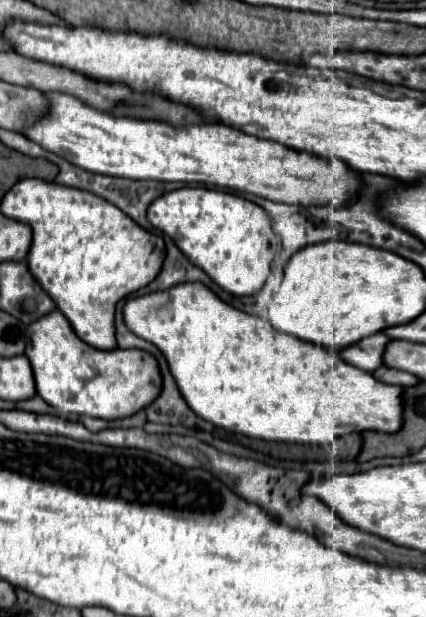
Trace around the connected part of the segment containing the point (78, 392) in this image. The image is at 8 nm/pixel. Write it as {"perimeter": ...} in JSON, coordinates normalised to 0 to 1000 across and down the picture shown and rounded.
{"perimeter":[[[124,502],[63,528],[63,567],[82,606],[87,639],[120,658],[242,681],[293,677],[350,658],[378,635],[369,583],[336,567],[237,571],[181,548],[157,515]]]}

